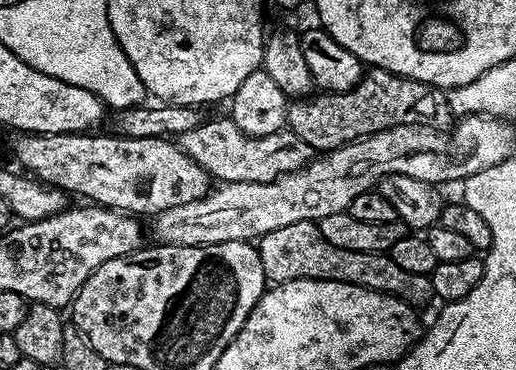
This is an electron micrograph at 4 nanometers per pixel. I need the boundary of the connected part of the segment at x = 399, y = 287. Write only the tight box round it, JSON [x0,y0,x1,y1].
[257,221,435,309]

